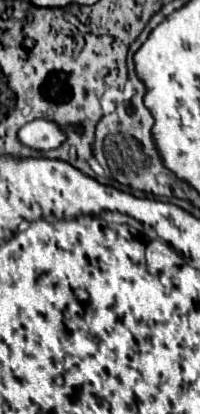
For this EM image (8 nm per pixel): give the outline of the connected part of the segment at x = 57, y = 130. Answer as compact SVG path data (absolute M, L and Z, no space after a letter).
M32 120L24 124L18 132L18 140L22 146L28 146L32 150L52 150L58 148L64 142L64 132L58 124L48 120Z

